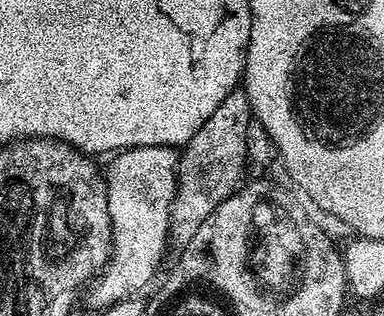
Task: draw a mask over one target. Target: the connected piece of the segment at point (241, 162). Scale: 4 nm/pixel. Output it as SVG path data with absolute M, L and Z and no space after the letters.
M238 88L224 98L223 104L203 122L203 126L185 144L181 152L183 169L178 173L177 193L174 194L169 216L169 236L173 244L176 243L182 248L188 247L195 232L205 219L217 210L223 200L229 199L236 190L242 187L245 170L248 171L249 168L246 156L247 128L252 124L253 117L249 97L246 96L244 89Z

